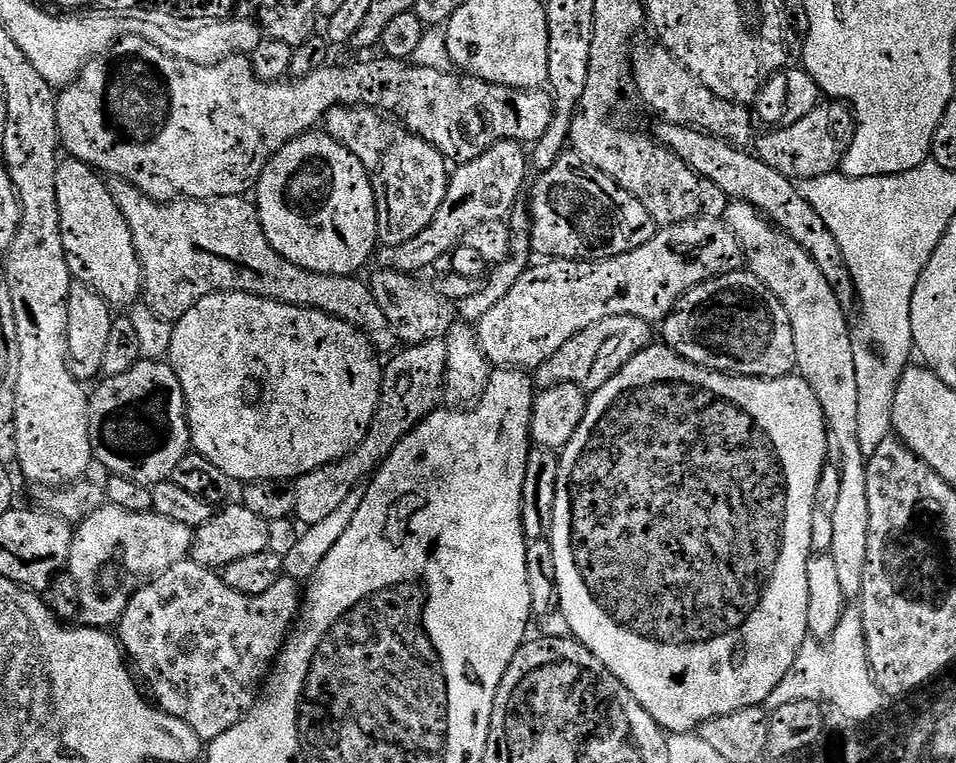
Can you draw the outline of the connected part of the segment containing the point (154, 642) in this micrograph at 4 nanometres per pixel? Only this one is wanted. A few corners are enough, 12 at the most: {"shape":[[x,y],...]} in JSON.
{"shape":[[191,558],[141,584],[118,643],[211,742],[256,704],[301,585],[238,594]]}

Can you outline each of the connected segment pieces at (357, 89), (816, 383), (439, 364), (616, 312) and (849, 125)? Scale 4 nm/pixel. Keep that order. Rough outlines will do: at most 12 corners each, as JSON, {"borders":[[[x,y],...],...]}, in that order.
{"borders":[[[141,36],[56,101],[71,159],[151,200],[244,196],[331,108],[455,162],[547,91],[381,59],[268,84]],[[754,206],[728,223],[782,302],[799,376],[840,455],[838,582],[859,597],[870,504],[854,332],[814,258]],[[444,340],[383,365],[367,438],[295,481],[309,526],[363,485],[442,400]],[[708,222],[605,260],[533,263],[476,337],[535,370],[615,316],[663,322],[721,275]],[[820,102],[754,140],[754,155],[793,182],[837,171],[854,113]]]}

